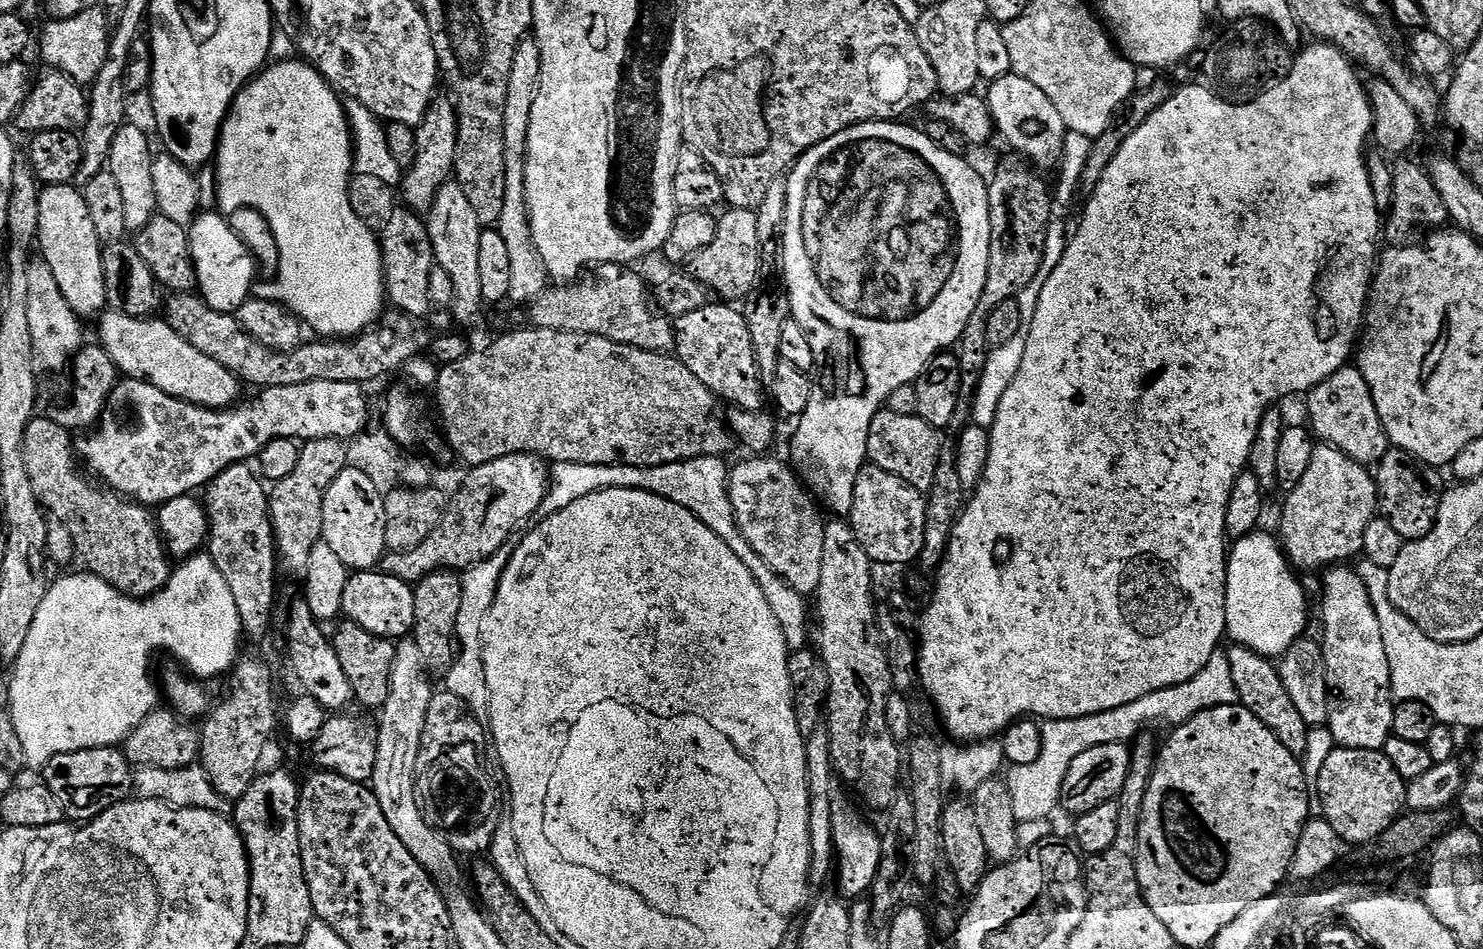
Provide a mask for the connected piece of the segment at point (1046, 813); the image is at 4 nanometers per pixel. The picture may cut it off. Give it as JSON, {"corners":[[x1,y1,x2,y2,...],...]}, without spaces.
{"corners":[[1050,730,1042,731,1042,754,1038,754,1038,762,1026,762,1026,766,1018,766,1017,768,1009,767,1008,780,1006,780,1006,786,1010,790,1010,802,1014,806,1014,818,1019,823,1033,822,1039,819,1049,819,1053,814,1052,811,1057,811,1060,808,1060,794,1062,792,1062,782,1066,778,1066,770,1070,770,1070,762,1074,762,1074,758,1078,758,1078,754,1082,754,1090,747,1090,739,1084,732,1050,732]]}

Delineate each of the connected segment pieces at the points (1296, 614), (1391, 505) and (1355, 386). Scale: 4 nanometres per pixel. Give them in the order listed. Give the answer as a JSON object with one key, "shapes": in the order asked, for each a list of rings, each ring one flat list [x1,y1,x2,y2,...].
{"shapes":[[[1264,530,1251,532,1231,545,1228,554,1228,577,1226,578,1226,636,1230,641,1257,652,1260,656,1279,658,1290,646,1301,639,1308,624,1308,596,1296,581,1294,571,1284,549,1275,535,1267,536]],[[1389,447,1387,451,1374,468,1379,515,1394,526,1396,533,1402,534,1405,542,1421,540,1436,525,1442,495,1441,473,1400,448]],[[1359,367,1339,368,1337,372,1330,374,1330,378,1318,382,1318,386,1314,386,1311,392,1307,393,1306,400,1309,420,1307,423,1319,443,1342,450,1342,454,1359,464,1372,466,1377,463,1376,444,1383,445,1386,437,1382,422,1378,418,1378,410,1374,406,1374,398,1370,394,1370,386,1366,386,1366,378,1362,378]]]}

